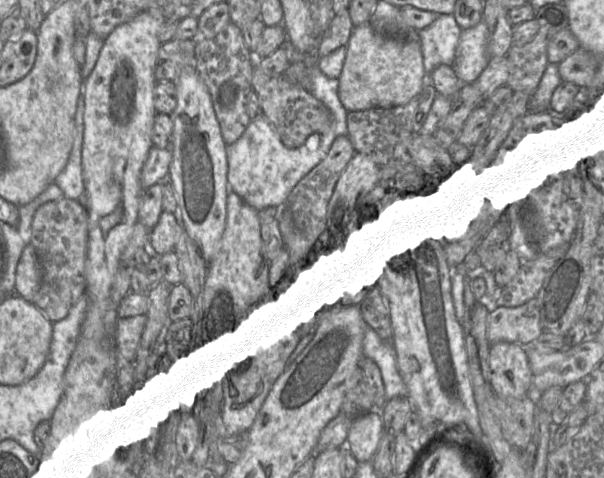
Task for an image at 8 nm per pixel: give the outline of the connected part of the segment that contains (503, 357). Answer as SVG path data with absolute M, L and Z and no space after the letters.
M505 341L491 344L488 365L490 385L496 396L526 395L531 386L531 370L523 346Z

